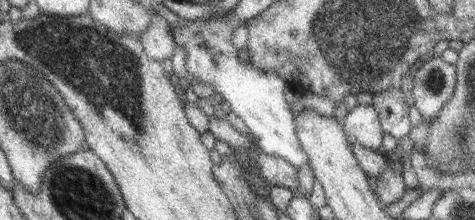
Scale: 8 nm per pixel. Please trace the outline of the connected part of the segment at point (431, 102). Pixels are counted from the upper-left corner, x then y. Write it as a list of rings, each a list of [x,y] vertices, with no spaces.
[[[425,57],[424,63],[416,68],[411,97],[412,105],[422,120],[436,117],[444,102],[452,95],[455,77],[454,66],[439,57]]]

